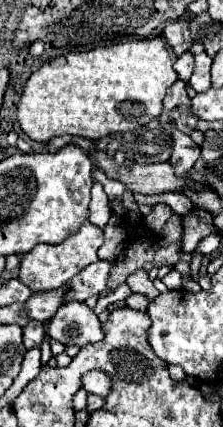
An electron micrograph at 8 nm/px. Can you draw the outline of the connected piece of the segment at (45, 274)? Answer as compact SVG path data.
M83 223L81 229L69 239L65 239L61 245L37 245L33 251L23 255L19 267L19 281L25 283L33 293L55 291L63 287L81 269L97 261L97 249L101 247L101 243L103 243L103 231L91 223Z

